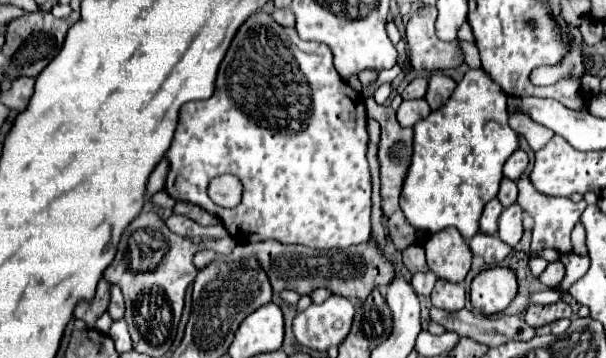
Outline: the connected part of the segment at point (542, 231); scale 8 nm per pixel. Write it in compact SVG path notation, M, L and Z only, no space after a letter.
M523 174L517 180L519 186L519 206L523 210L527 210L533 220L535 220L535 228L533 228L533 242L531 242L531 250L541 250L541 248L553 248L553 250L561 250L561 252L569 252L571 250L571 230L575 224L579 224L579 216L583 214L583 210L587 208L587 202L581 200L579 204L571 202L569 198L555 198L555 196L543 196L541 192L535 190L535 186L531 184L529 176Z

